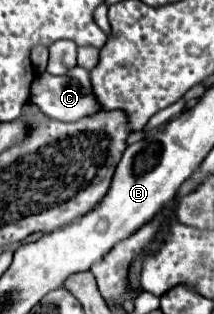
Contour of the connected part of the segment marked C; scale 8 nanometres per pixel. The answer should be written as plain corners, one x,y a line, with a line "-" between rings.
75,67
73,71
69,71
67,75
61,75
61,77
43,73
43,79
37,79
35,87
31,87
31,101
37,103
47,117
57,119
57,121
65,121
65,123
79,121
79,119
103,109
101,103
95,99
95,93
91,91
89,73
85,73
83,67

